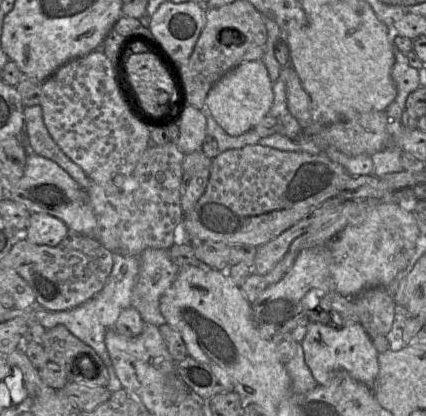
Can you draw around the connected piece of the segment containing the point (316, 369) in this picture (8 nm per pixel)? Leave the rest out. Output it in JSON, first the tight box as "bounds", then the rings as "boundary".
{"bounds":[302,321,379,389],"boundary":[[[310,321],[302,340],[304,358],[315,381],[325,384],[337,370],[345,370],[356,381],[373,389],[379,373],[378,351],[372,338],[359,322],[345,321],[341,328],[334,328]]]}

